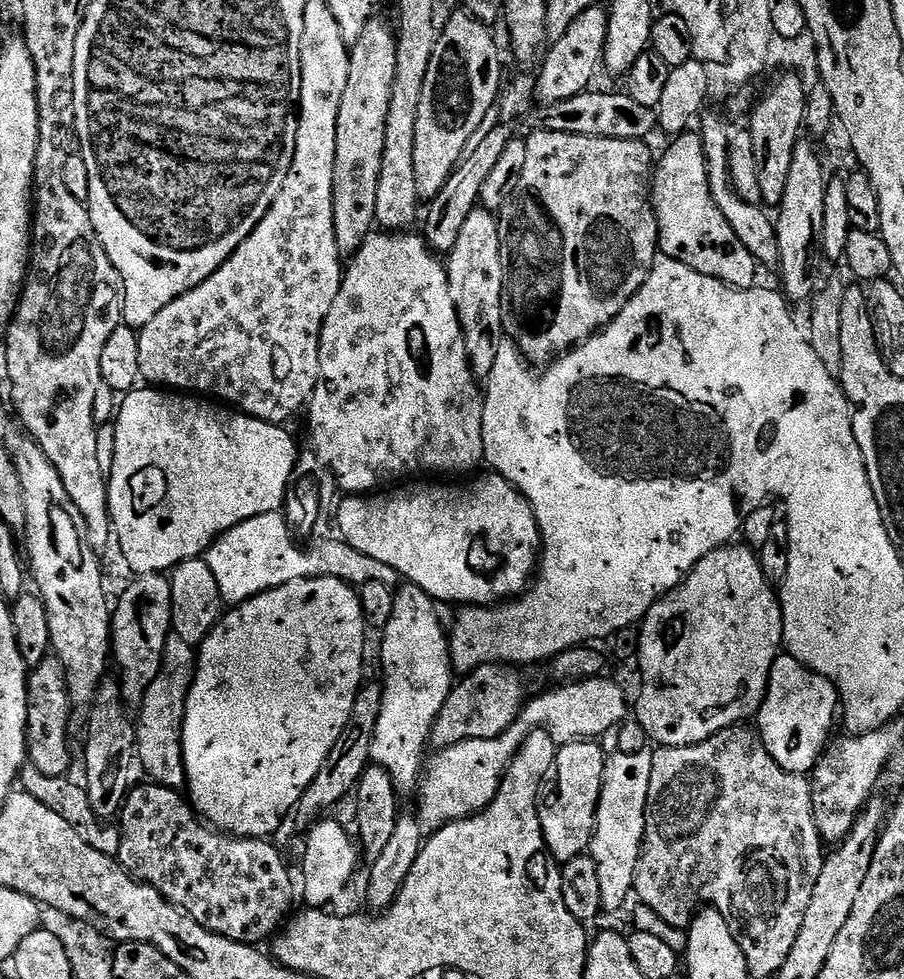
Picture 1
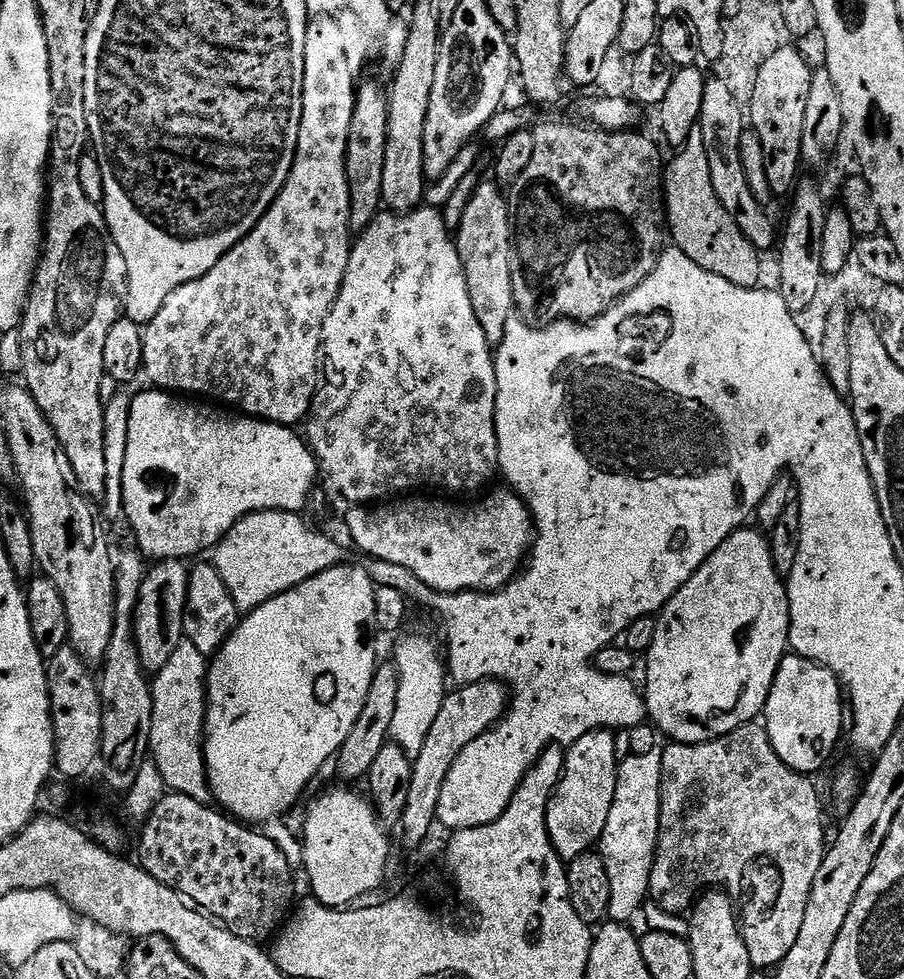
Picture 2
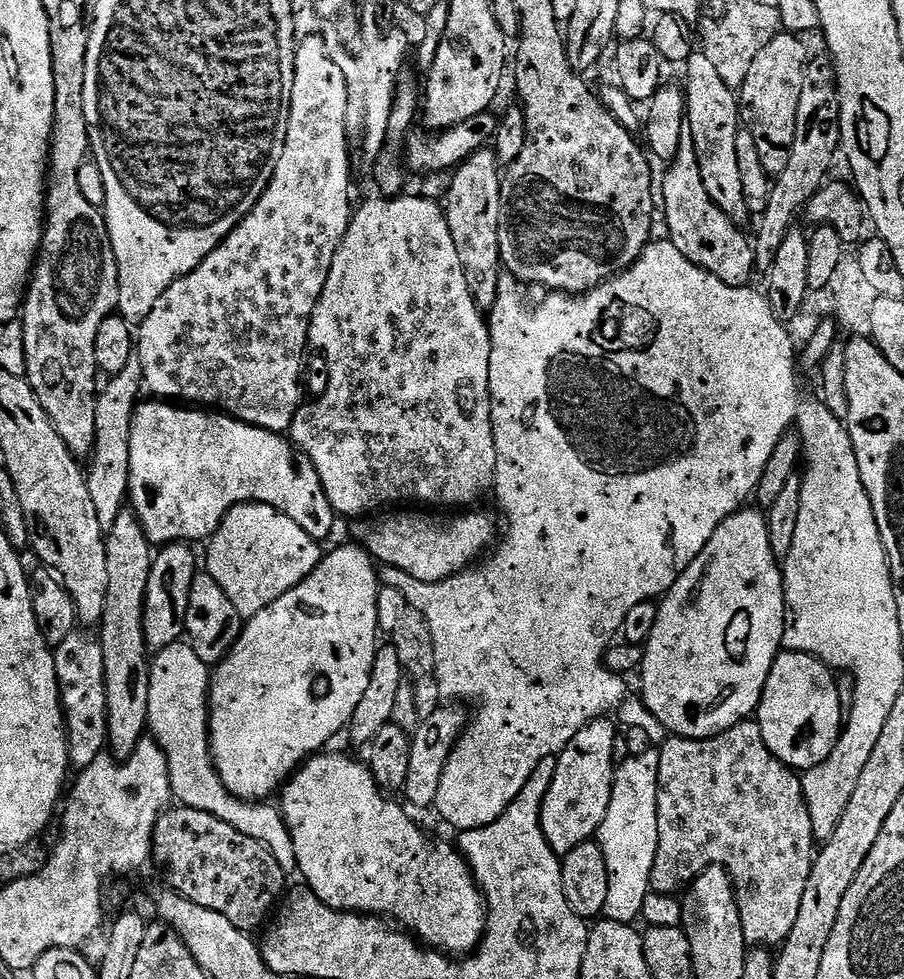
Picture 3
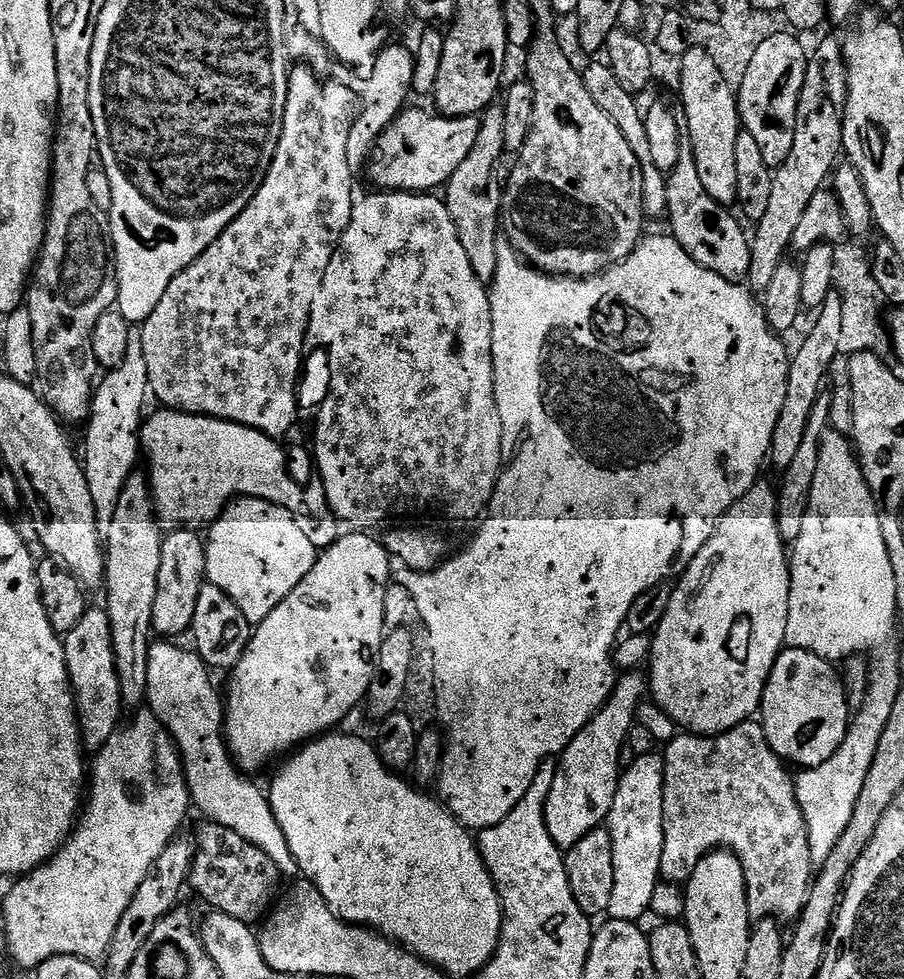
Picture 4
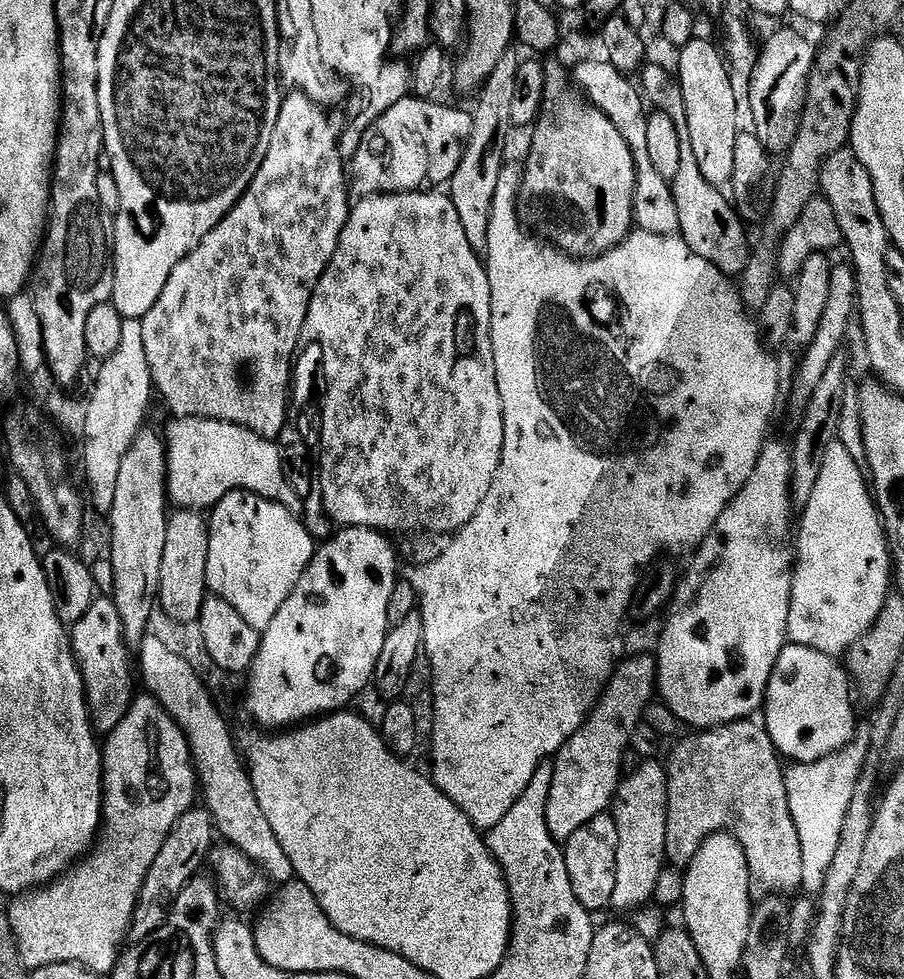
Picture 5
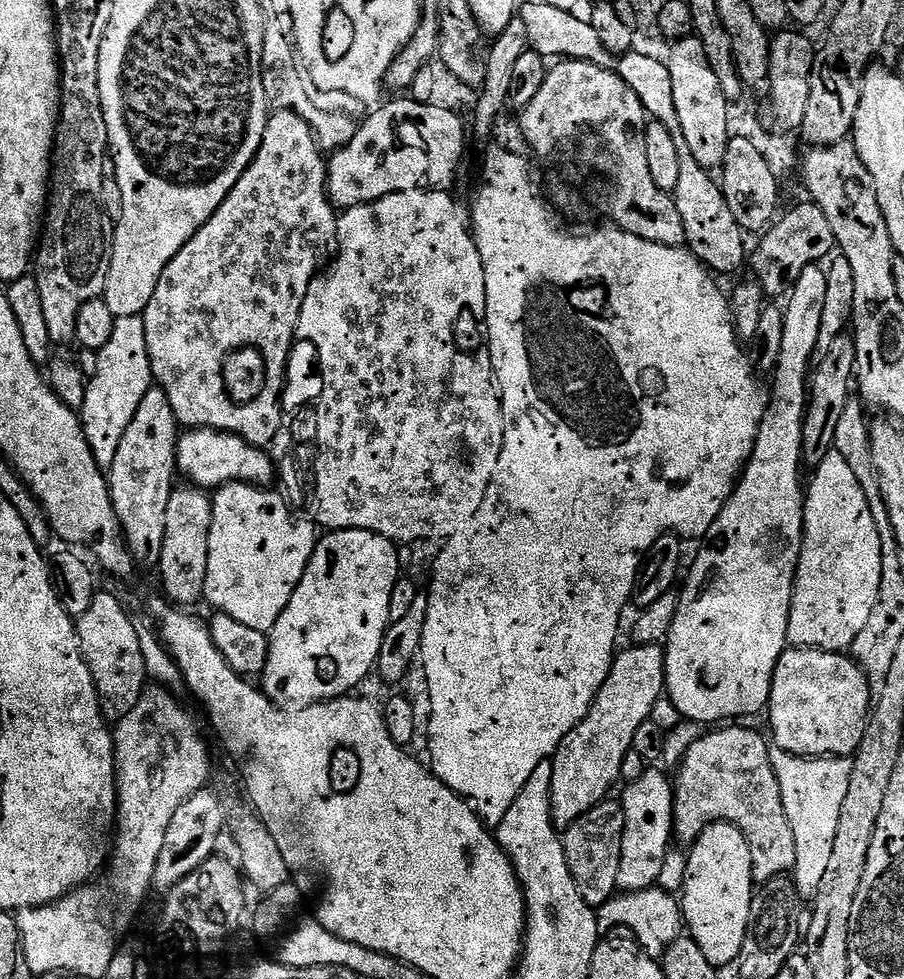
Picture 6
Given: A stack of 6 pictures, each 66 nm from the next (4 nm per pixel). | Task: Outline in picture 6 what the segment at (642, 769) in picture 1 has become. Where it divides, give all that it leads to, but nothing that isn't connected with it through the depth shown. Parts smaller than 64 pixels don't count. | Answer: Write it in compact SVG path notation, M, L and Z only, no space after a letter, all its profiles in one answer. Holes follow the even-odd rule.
M656 766L649 767L638 778L638 782L627 785L624 797L624 833L622 834L622 858L618 874L617 889L624 892L641 892L655 885L658 873L662 871L662 862L673 843L672 830L672 794L673 781L670 776Z

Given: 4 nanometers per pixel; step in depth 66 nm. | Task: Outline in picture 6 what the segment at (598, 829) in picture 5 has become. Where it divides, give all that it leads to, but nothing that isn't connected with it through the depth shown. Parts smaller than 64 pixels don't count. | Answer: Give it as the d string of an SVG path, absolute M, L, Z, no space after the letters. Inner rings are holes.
M609 798L598 806L586 810L582 818L578 818L562 832L564 853L570 866L570 874L574 878L574 886L578 886L578 894L582 894L584 901L595 909L601 908L618 892L616 883L622 858L624 805L617 801L615 804L614 800Z

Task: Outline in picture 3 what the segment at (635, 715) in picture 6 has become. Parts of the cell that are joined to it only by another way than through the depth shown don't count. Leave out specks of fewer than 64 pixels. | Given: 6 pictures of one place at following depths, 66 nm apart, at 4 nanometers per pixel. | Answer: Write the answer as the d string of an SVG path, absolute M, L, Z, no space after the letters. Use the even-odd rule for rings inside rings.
M601 718L578 730L578 734L574 734L572 741L561 750L556 760L556 773L544 799L542 830L557 854L567 854L574 850L574 846L593 839L606 818L606 810L610 810L618 767L617 725L612 725L610 721Z

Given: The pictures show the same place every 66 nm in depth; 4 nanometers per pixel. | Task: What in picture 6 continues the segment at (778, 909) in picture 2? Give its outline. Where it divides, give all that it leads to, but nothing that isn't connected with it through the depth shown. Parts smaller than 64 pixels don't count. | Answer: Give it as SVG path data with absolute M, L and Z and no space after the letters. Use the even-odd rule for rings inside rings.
M720 726L715 730L705 731L680 761L680 773L674 776L672 830L677 841L681 840L685 846L691 846L710 825L733 824L750 846L752 878L757 885L761 885L795 869L794 830L790 830L790 818L786 818L786 810L782 806L782 790L770 762L770 744L766 736L764 741L763 734L752 728L732 727L736 726Z

